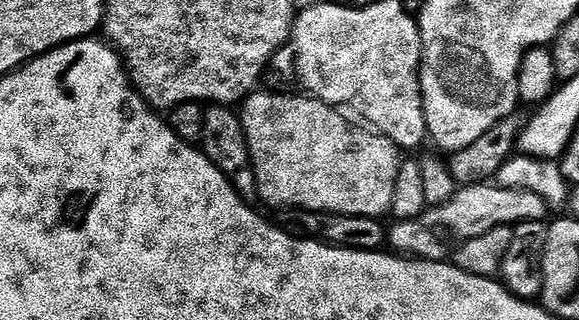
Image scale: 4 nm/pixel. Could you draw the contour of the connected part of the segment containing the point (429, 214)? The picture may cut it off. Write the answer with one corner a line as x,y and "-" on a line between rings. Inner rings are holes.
492,182
471,184
458,189
451,197
451,201
447,201
447,205
430,207
419,217
394,222
392,224
394,227
388,228
387,243
398,256
427,259
431,263
440,263
448,260
457,247
463,245
463,241
471,241
471,237
480,237
483,233
487,233
487,229
513,227
519,223
540,223
546,218
545,214
547,214
547,208
543,197
535,197
535,193
516,191
510,187
498,187

